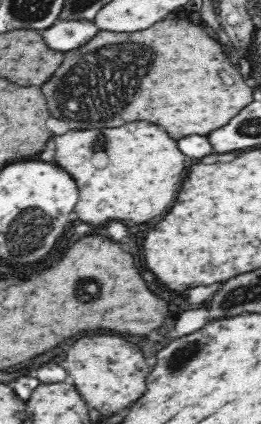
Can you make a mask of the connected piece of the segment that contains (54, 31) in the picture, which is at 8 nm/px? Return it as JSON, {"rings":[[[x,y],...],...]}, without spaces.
{"rings":[[[92,19],[58,20],[42,35],[50,49],[70,51],[86,45],[100,30]]]}

